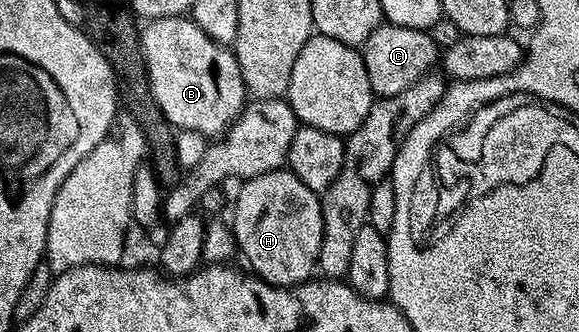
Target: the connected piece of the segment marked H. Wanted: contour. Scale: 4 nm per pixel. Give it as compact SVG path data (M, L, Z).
M289 170L255 176L242 181L240 188L239 197L233 200L233 240L251 263L250 271L267 284L306 284L316 271L321 250L320 193L309 190Z

